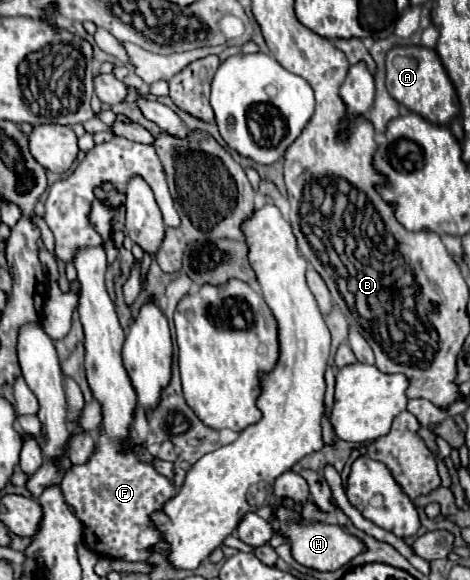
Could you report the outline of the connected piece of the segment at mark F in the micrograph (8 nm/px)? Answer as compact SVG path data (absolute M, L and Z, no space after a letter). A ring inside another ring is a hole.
M101 246L97 248L83 248L75 256L75 268L81 282L81 294L79 294L79 318L85 330L85 374L89 388L93 392L93 398L101 404L101 426L99 426L99 438L95 444L93 456L79 466L71 466L67 474L61 480L61 490L65 496L65 502L73 508L75 516L83 524L83 542L85 546L95 552L97 556L117 558L117 560L129 560L129 562L143 562L151 556L151 548L161 542L161 532L151 522L151 514L161 510L167 500L171 500L177 490L171 480L161 476L153 468L153 456L149 450L141 444L131 446L129 444L129 428L135 422L135 408L137 408L137 394L133 392L133 384L129 380L129 374L121 362L121 346L125 342L123 328L119 324L113 300L109 298L103 282L103 274L107 270L107 258L105 250Z

